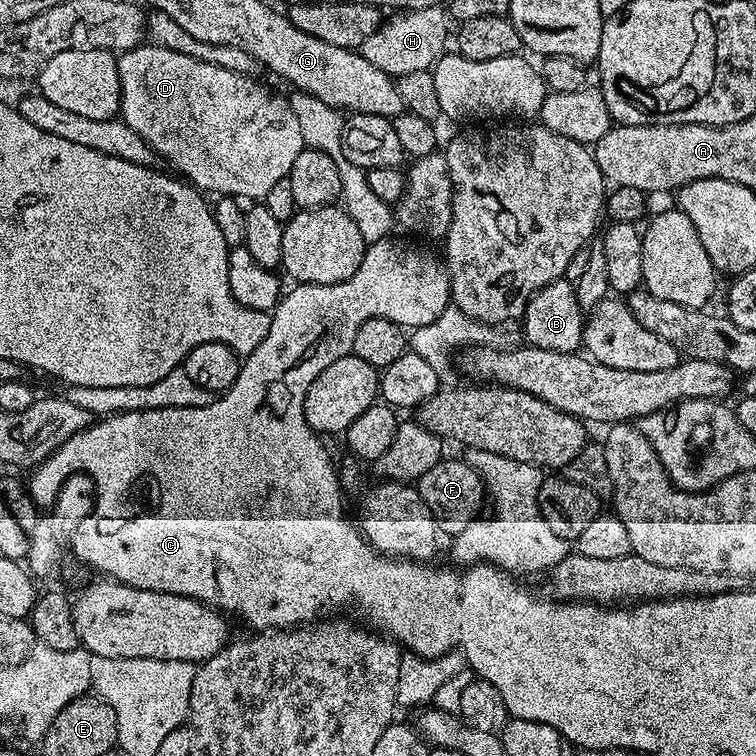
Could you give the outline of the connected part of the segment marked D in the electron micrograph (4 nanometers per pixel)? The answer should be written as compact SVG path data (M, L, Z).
M144 42L141 43L140 47L132 48L129 52L119 53L116 65L118 66L118 78L120 79L119 115L126 122L126 126L130 126L130 130L137 132L152 147L153 153L159 159L161 156L162 159L169 160L177 168L175 171L201 193L216 192L217 195L235 196L239 200L247 200L246 198L250 198L249 200L262 200L277 182L288 179L294 161L297 160L298 154L302 154L302 150L306 147L302 138L302 126L298 126L298 114L294 114L294 110L288 105L287 99L283 95L280 97L278 93L271 92L266 85L252 80L256 78L251 75L226 70L222 66L210 62L202 62L190 54L182 54L173 48L161 48L155 42Z

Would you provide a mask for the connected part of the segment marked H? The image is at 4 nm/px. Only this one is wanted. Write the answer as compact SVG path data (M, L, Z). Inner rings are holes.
M443 7L434 8L410 8L397 11L389 15L384 23L378 26L362 42L358 49L362 58L370 62L370 66L378 66L387 76L393 78L402 74L411 74L413 70L429 70L435 65L441 56L445 55L450 44L450 17Z

